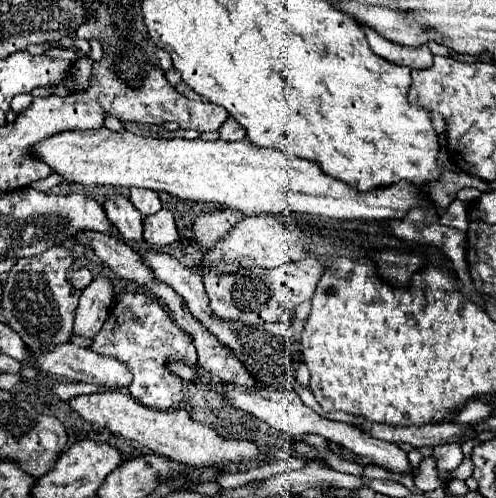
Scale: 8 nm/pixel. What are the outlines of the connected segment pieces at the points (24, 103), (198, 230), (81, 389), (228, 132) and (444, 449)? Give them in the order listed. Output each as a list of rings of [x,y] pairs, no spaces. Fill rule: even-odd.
[[[23,93],[15,96],[15,100],[11,102],[11,110],[15,112],[15,114],[19,114],[19,112],[23,112],[25,108],[29,108],[29,104],[31,104],[31,100],[33,100],[33,96],[29,93]]]
[[[215,210],[215,212],[207,212],[203,216],[199,216],[195,220],[193,232],[197,242],[201,244],[201,250],[207,248],[207,244],[211,244],[211,240],[219,240],[219,236],[227,236],[227,228],[231,228],[231,224],[235,224],[235,220],[243,218],[241,212],[237,210]]]
[[[55,382],[55,384],[51,384],[51,390],[53,390],[59,398],[69,400],[69,398],[75,398],[75,396],[81,396],[81,394],[97,392],[97,390],[101,390],[101,388],[95,386],[95,384],[85,384],[85,382],[77,382],[77,384],[61,384],[61,382]]]
[[[229,116],[227,122],[219,128],[219,138],[221,138],[221,140],[229,140],[229,142],[233,142],[233,140],[243,140],[243,138],[245,138],[245,132],[243,132],[243,128],[241,128],[235,120],[231,120],[231,116]]]
[[[445,444],[445,446],[435,446],[433,448],[433,458],[437,460],[437,470],[439,470],[439,476],[441,480],[445,480],[445,474],[455,470],[461,460],[463,460],[463,454],[461,454],[461,444]]]

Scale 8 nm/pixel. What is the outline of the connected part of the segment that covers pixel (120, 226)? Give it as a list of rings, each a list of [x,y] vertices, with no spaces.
[[[121,194],[111,196],[105,202],[105,214],[107,214],[107,220],[111,222],[113,230],[125,242],[139,242],[141,240],[141,236],[143,236],[141,216],[139,216],[139,212],[135,212],[133,204],[125,196],[121,196]]]

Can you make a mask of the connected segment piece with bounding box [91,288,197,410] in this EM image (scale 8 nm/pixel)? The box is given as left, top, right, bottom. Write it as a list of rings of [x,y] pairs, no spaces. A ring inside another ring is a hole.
[[[123,288],[115,300],[119,300],[119,304],[113,306],[111,316],[103,324],[103,330],[93,338],[91,350],[105,356],[115,356],[127,364],[129,372],[133,372],[129,392],[139,404],[157,410],[175,410],[183,400],[183,380],[167,372],[167,360],[171,360],[171,356],[179,356],[179,360],[187,360],[191,366],[197,364],[197,352],[189,334],[177,328],[163,306],[157,304],[157,300],[151,296],[133,294]]]

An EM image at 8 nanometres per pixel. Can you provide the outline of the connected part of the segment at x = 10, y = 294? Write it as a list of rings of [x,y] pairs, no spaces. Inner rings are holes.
[[[49,248],[43,254],[37,254],[31,258],[19,258],[13,270],[9,272],[7,282],[3,284],[3,304],[1,304],[3,316],[9,320],[9,326],[21,336],[27,350],[31,350],[31,356],[35,356],[35,352],[53,350],[59,344],[69,342],[71,324],[75,320],[75,308],[81,296],[81,290],[73,288],[73,284],[69,284],[67,280],[67,268],[71,266],[71,262],[73,258],[67,248]]]

